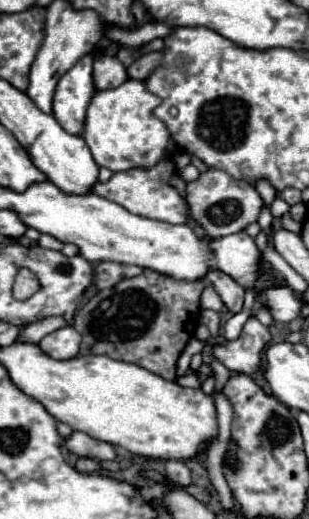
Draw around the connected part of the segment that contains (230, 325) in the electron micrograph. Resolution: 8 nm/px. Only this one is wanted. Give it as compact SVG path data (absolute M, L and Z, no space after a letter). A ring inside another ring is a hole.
M248 290L248 292L246 292L246 296L244 296L244 306L242 306L242 310L240 310L238 314L234 314L232 318L228 318L228 320L226 320L226 324L224 324L224 338L226 338L226 340L236 340L236 338L240 336L244 322L252 316L254 302L256 302L254 292L252 292L252 290Z

